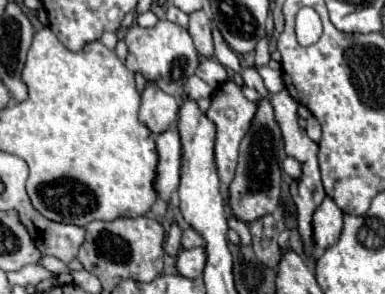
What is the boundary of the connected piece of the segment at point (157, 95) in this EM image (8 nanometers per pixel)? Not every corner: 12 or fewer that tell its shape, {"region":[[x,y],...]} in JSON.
{"region":[[146,81],[140,121],[154,133],[176,125],[180,101]]}

